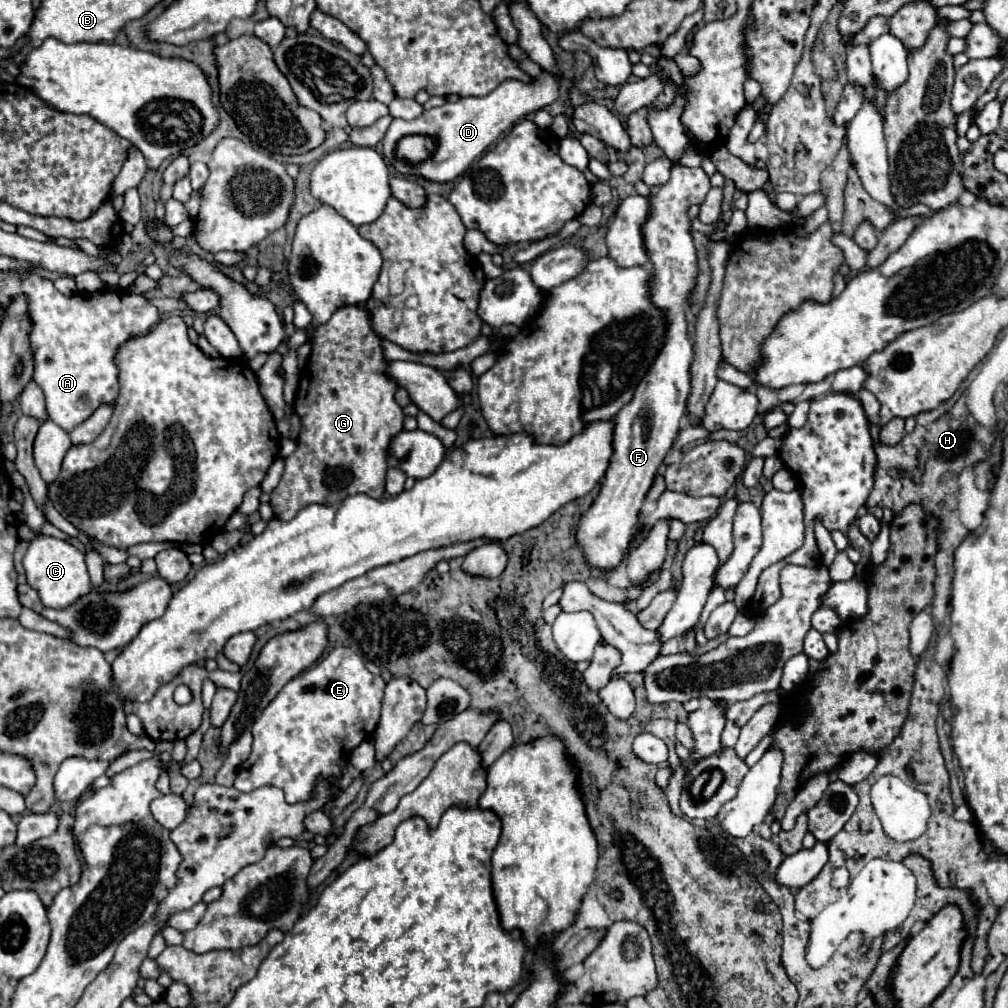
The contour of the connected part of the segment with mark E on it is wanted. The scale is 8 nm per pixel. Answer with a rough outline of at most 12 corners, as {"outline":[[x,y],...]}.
{"outline":[[346,647],[252,725],[234,787],[312,795],[368,739],[384,679]]}

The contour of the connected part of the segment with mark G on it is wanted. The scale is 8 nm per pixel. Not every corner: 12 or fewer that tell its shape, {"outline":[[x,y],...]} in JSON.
{"outline":[[368,309],[314,331],[298,447],[270,493],[310,503],[384,495],[402,429]]}

